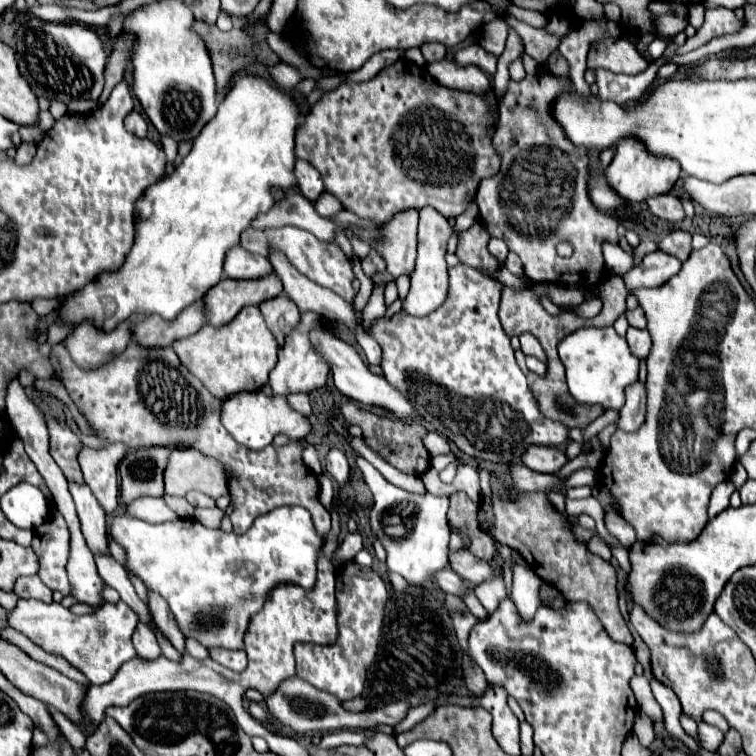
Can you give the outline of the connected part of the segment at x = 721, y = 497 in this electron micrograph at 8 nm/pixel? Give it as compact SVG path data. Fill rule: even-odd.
M723 481L721 485L717 485L713 489L711 503L709 503L709 519L717 517L721 511L725 511L729 507L729 497L731 497L733 491L735 491L733 481Z

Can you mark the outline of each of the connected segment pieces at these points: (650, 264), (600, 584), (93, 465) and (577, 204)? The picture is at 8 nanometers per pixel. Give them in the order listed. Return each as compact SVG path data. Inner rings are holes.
M653 251L643 259L639 267L627 271L623 275L623 281L627 291L635 291L641 287L659 287L665 281L669 281L673 275L677 275L679 269L681 269L679 259L661 251Z
M521 493L517 501L501 501L493 497L495 527L491 529L499 543L521 553L529 567L549 585L553 585L567 601L587 601L611 639L633 645L633 637L619 613L617 605L617 573L601 557L593 557L585 545L577 543L569 531L569 521L555 511L545 495Z
M109 445L107 449L87 449L79 453L77 461L83 471L85 483L91 487L93 495L105 509L105 513L113 513L117 507L119 487L117 487L117 463L127 453L125 445Z
M541 67L533 77L527 75L523 81L509 81L505 93L499 97L499 125L493 135L493 147L497 153L501 153L501 171L491 179L483 179L479 185L479 221L491 233L491 237L503 239L509 251L521 257L525 275L533 283L565 281L581 287L593 287L601 281L601 275L605 271L601 243L605 239L617 241L617 221L599 211L589 197L589 151L565 139L561 125L557 125L557 121L553 119L551 107L565 93L571 93L569 77L557 77L545 67ZM561 241L571 241L575 249L573 255L567 259L559 257L555 251L557 243Z

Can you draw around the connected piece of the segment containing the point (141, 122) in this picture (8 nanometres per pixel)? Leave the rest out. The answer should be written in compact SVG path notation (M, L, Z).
M137 111L129 113L129 117L125 119L125 129L129 133L137 135L137 137L145 137L147 135L147 123L145 123L145 119Z

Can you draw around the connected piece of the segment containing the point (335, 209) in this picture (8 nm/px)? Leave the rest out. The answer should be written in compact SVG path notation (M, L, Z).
M323 193L313 205L315 205L317 213L323 215L323 217L333 217L333 215L337 215L339 211L345 209L345 207L341 205L341 201L337 201L337 197L333 197L331 193Z

